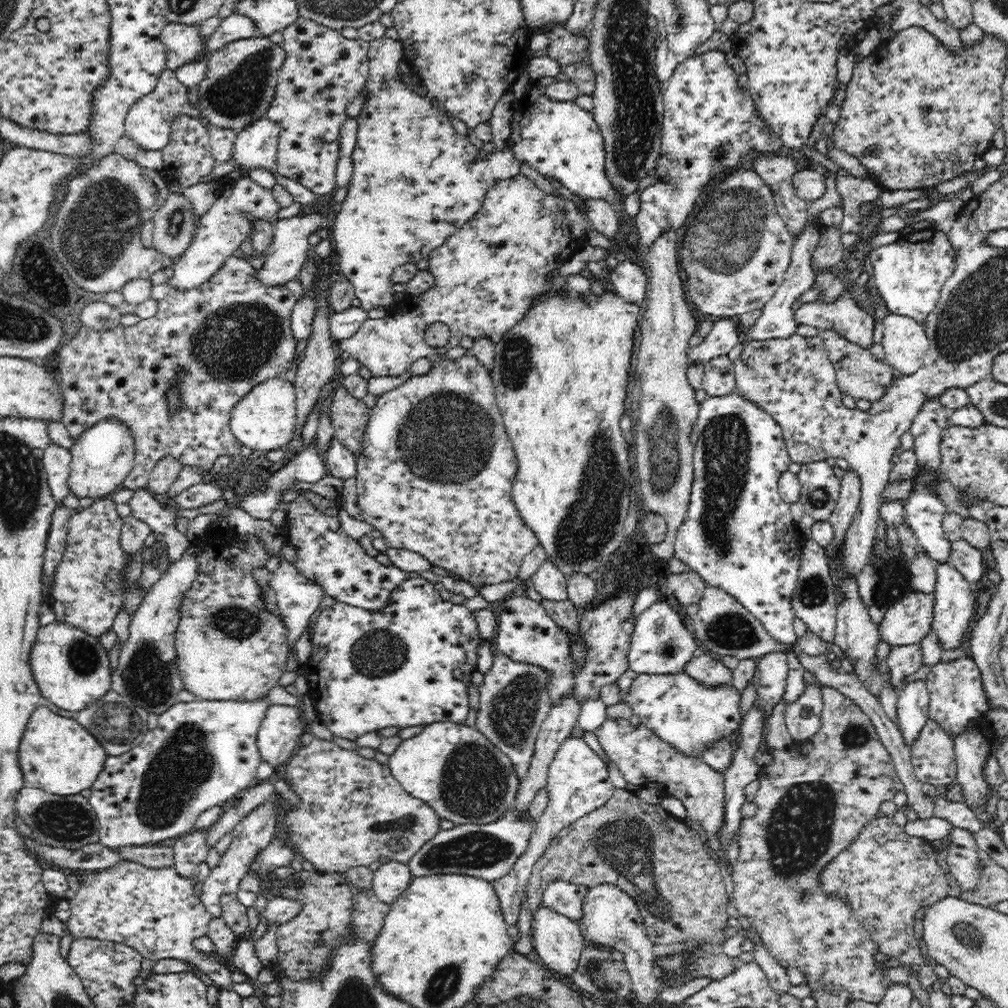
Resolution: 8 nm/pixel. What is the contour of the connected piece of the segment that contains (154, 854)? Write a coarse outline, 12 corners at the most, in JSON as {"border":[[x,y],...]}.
{"border":[[122,846],[126,861],[151,868],[174,865],[172,847]]}

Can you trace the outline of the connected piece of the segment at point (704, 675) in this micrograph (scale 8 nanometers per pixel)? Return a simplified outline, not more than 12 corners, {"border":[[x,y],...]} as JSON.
{"border":[[694,657],[684,673],[704,687],[730,685],[733,672],[720,659]]}

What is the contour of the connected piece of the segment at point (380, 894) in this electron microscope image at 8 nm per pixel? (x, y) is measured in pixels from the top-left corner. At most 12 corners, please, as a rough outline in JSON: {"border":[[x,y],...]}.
{"border":[[408,864],[380,866],[373,875],[376,897],[389,905],[414,877]]}

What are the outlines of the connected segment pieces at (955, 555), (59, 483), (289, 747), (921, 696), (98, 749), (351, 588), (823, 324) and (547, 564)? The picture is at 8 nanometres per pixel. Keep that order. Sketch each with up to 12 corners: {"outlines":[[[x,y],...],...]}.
{"outlines":[[[963,538],[946,561],[974,586],[983,580],[983,556]],[[44,450],[47,483],[57,504],[71,493],[71,453]],[[269,706],[256,734],[279,773],[306,728],[299,706]],[[924,679],[906,684],[897,701],[904,742],[916,740],[929,717]],[[38,704],[20,741],[24,787],[70,796],[107,755],[76,719]],[[287,506],[295,568],[326,596],[381,614],[410,578],[316,511]],[[848,290],[833,300],[802,302],[797,324],[833,330],[862,349],[876,321]],[[550,560],[530,578],[549,602],[566,602],[567,578]]]}

